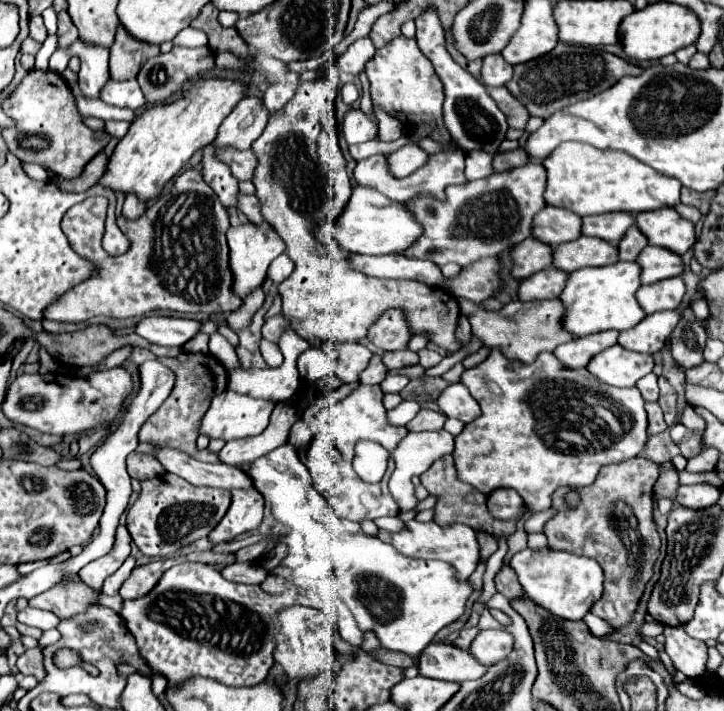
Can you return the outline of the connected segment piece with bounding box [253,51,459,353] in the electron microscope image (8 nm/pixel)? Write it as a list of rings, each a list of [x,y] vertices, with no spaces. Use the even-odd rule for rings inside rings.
[[[335,51],[327,53],[327,61],[331,63],[329,71],[315,81],[301,83],[295,97],[285,105],[285,111],[277,115],[277,119],[269,119],[265,131],[253,143],[253,151],[259,159],[257,175],[253,179],[257,187],[255,195],[261,201],[265,219],[277,229],[279,237],[287,245],[287,255],[295,263],[295,271],[283,283],[279,283],[279,293],[283,299],[281,313],[285,313],[293,321],[293,327],[303,339],[309,339],[309,341],[323,339],[323,341],[343,343],[343,341],[359,341],[361,337],[365,337],[369,325],[373,323],[373,319],[377,319],[377,315],[381,315],[381,311],[391,307],[401,307],[407,313],[413,333],[427,333],[431,341],[435,341],[441,349],[445,349],[447,353],[453,353],[459,349],[455,341],[459,307],[453,295],[449,297],[445,289],[431,287],[419,281],[391,281],[391,279],[373,279],[373,277],[361,275],[345,263],[345,253],[341,247],[329,249],[327,245],[317,243],[317,239],[309,231],[309,227],[317,223],[333,221],[343,211],[345,203],[351,197],[349,175],[345,171],[345,157],[339,149],[337,121],[333,115],[333,101],[341,85]]]

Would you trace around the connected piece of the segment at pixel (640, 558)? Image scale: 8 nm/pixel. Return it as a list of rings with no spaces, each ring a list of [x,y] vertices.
[[[633,457],[621,463],[601,467],[597,483],[581,489],[581,503],[569,509],[563,503],[567,487],[553,493],[555,515],[545,523],[547,547],[595,559],[605,575],[603,595],[591,607],[591,613],[605,619],[613,629],[631,621],[641,599],[645,583],[653,575],[653,563],[659,555],[661,539],[653,521],[653,485],[659,477],[659,465],[645,457]]]

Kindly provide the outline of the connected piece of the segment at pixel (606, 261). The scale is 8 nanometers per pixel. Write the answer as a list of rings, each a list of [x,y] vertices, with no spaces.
[[[581,235],[575,241],[557,245],[553,249],[553,267],[561,271],[575,271],[581,267],[603,267],[617,263],[617,247],[605,243],[603,239],[593,239]]]

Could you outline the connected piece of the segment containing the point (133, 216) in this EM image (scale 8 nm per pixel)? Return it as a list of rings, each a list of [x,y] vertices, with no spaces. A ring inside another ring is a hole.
[[[130,193],[126,196],[122,214],[126,219],[136,220],[138,219],[146,209],[146,203],[143,201],[139,201],[135,194]]]

